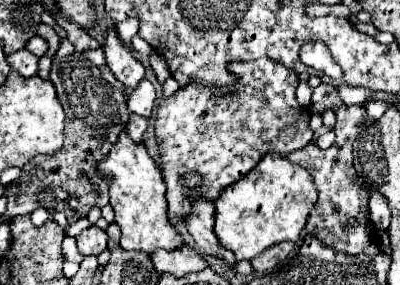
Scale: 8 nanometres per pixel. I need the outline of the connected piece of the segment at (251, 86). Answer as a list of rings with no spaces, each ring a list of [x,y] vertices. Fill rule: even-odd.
[[[270,57],[244,63],[230,61],[226,69],[238,79],[224,99],[216,97],[216,91],[194,83],[180,87],[172,97],[164,97],[158,105],[154,129],[160,139],[170,219],[188,213],[192,195],[214,201],[222,189],[254,169],[266,153],[276,151],[282,157],[288,157],[292,151],[312,143],[314,133],[308,127],[310,113],[294,97],[300,81],[296,71]],[[190,171],[202,175],[202,185],[194,193],[182,187],[182,175]]]

